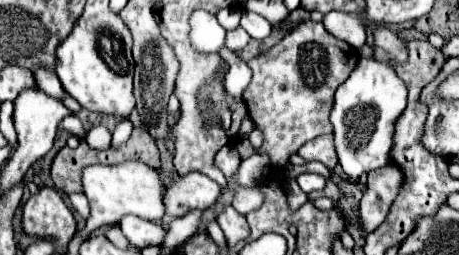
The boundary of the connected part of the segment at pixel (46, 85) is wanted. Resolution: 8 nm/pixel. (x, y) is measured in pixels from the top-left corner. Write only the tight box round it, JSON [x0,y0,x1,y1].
[34,67,66,99]

